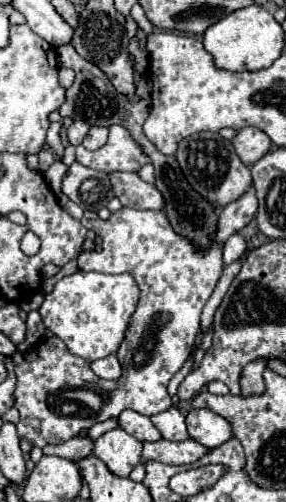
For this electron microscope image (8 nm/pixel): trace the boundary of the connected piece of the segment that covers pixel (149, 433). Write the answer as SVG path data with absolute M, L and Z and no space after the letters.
M125 409L119 417L119 427L123 431L127 431L129 435L133 435L135 439L139 441L159 441L161 439L161 433L155 429L155 425L151 423L149 417L137 413L137 411L131 411L131 409Z

